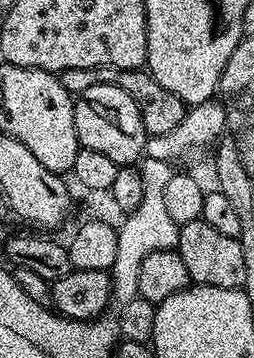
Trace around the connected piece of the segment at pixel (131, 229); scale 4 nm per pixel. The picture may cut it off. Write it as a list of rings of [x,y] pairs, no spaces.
[[[145,156],[139,162],[138,168],[142,175],[142,203],[138,203],[134,212],[123,218],[124,222],[119,222],[116,230],[118,259],[114,259],[110,270],[114,297],[120,303],[127,301],[129,297],[137,296],[136,284],[142,259],[150,255],[150,251],[175,249],[180,234],[180,226],[174,223],[174,219],[170,219],[170,214],[166,212],[166,199],[162,196],[166,183],[170,183],[172,178],[173,166],[162,159]]]

